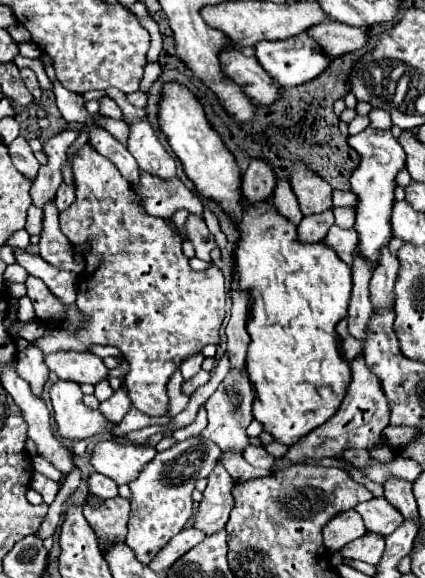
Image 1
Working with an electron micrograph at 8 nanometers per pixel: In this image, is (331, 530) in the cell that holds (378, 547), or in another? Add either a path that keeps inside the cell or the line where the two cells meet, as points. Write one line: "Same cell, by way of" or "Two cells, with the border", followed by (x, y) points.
Two cells, with the border (340, 551), (345, 545), (349, 545), (350, 542), (353, 542), (354, 540), (363, 537), (363, 535), (367, 531)

